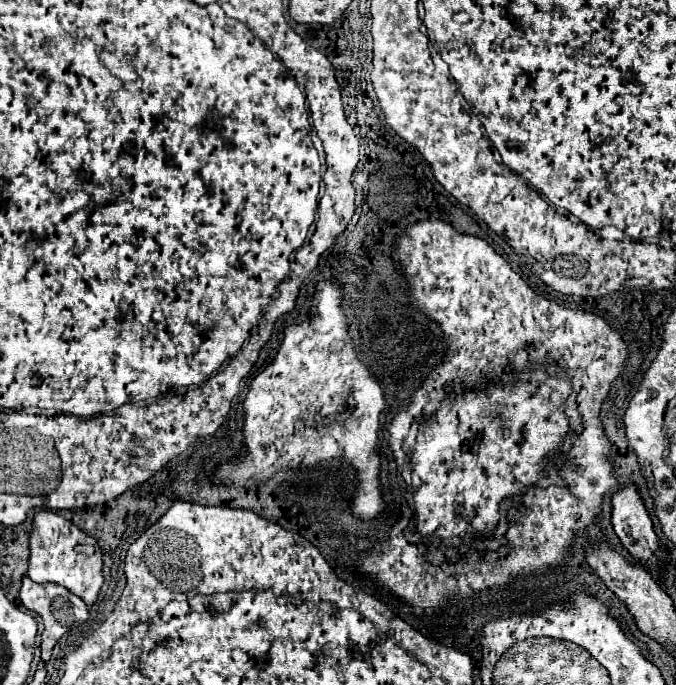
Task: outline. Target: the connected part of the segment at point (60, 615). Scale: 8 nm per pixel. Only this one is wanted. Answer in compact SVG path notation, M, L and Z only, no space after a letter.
M23 577L19 599L21 599L25 609L37 613L43 619L45 629L43 629L43 635L41 635L41 647L53 649L65 633L69 633L73 627L79 627L87 621L87 605L83 601L79 601L79 597L75 597L65 587L59 587L59 585L53 585L53 583L37 585L29 577Z

